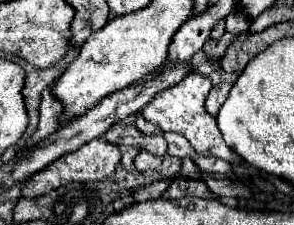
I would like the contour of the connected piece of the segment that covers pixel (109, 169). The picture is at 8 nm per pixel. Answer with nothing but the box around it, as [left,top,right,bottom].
[22,138,120,198]

